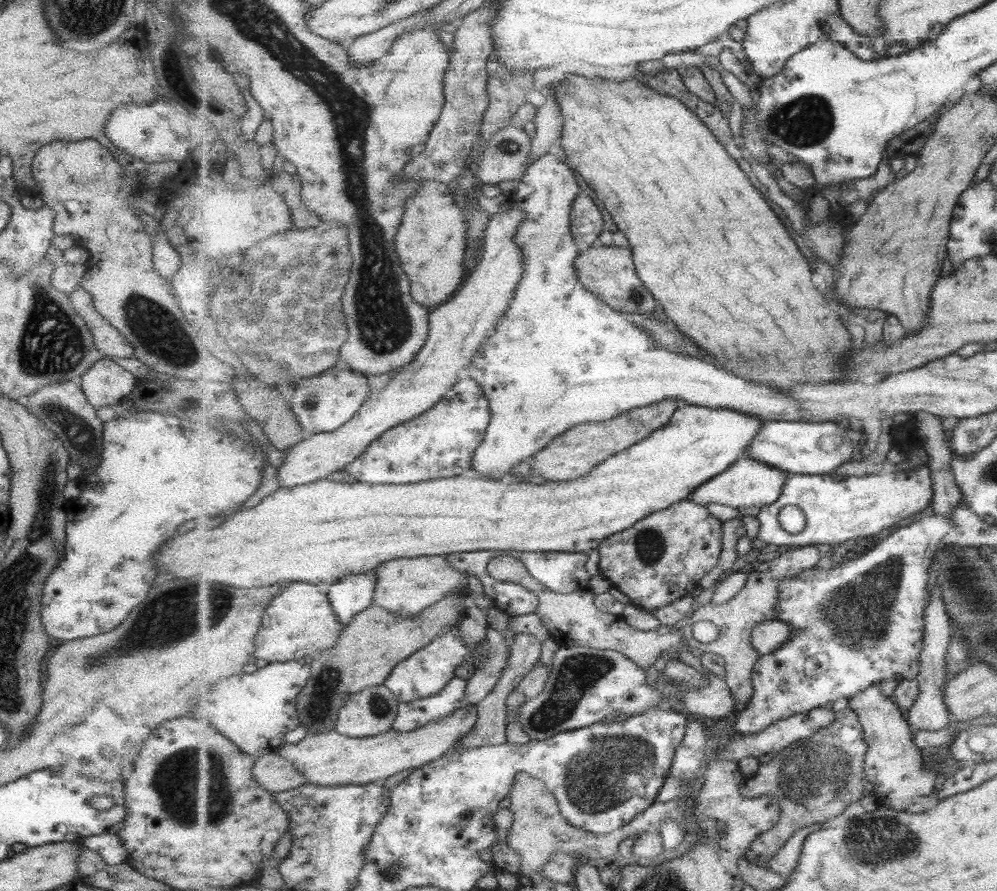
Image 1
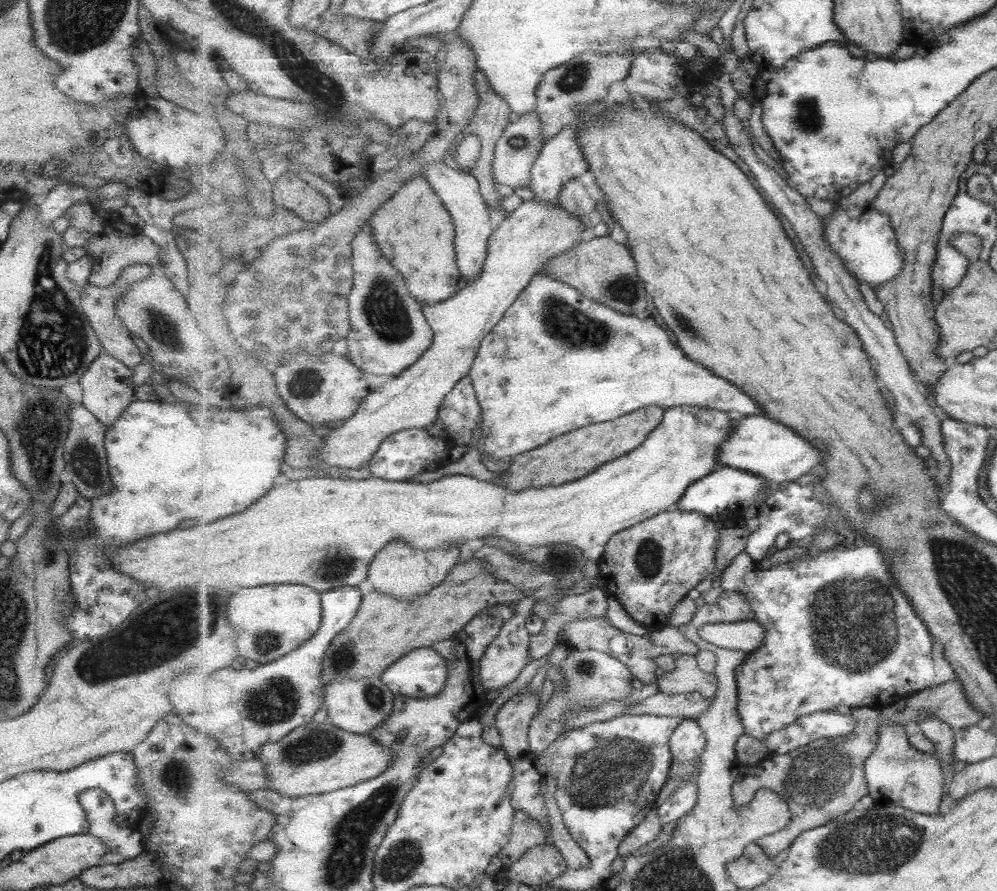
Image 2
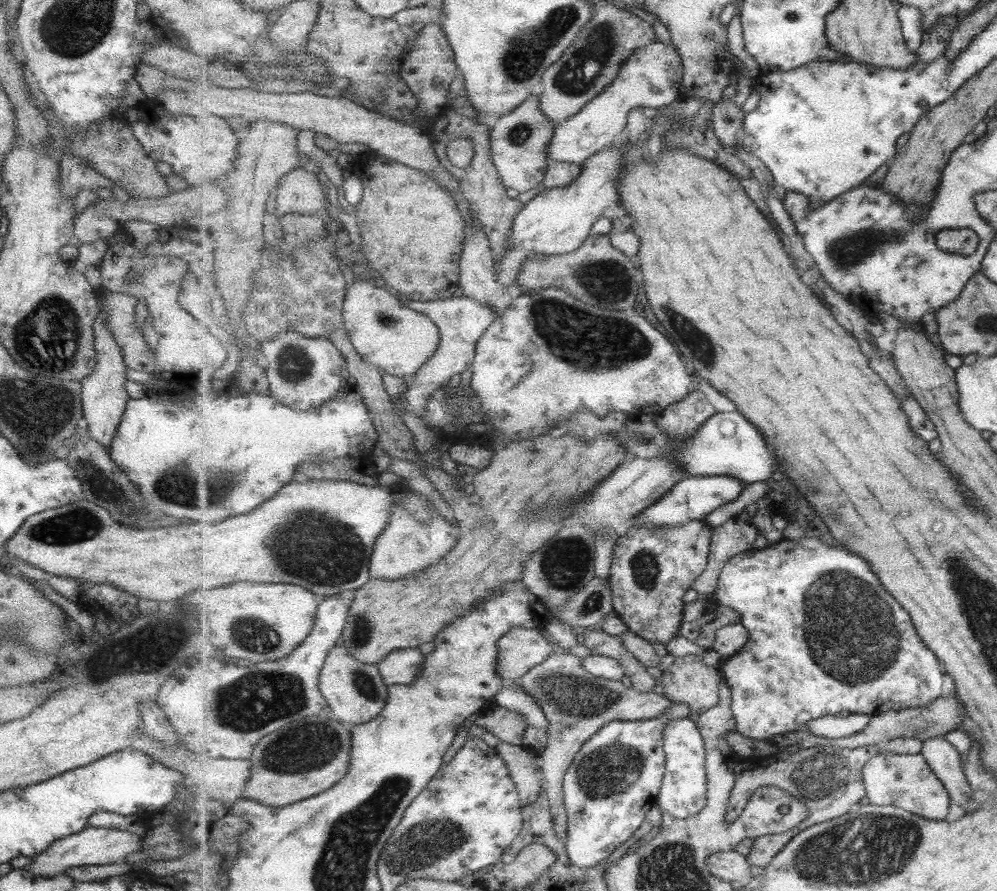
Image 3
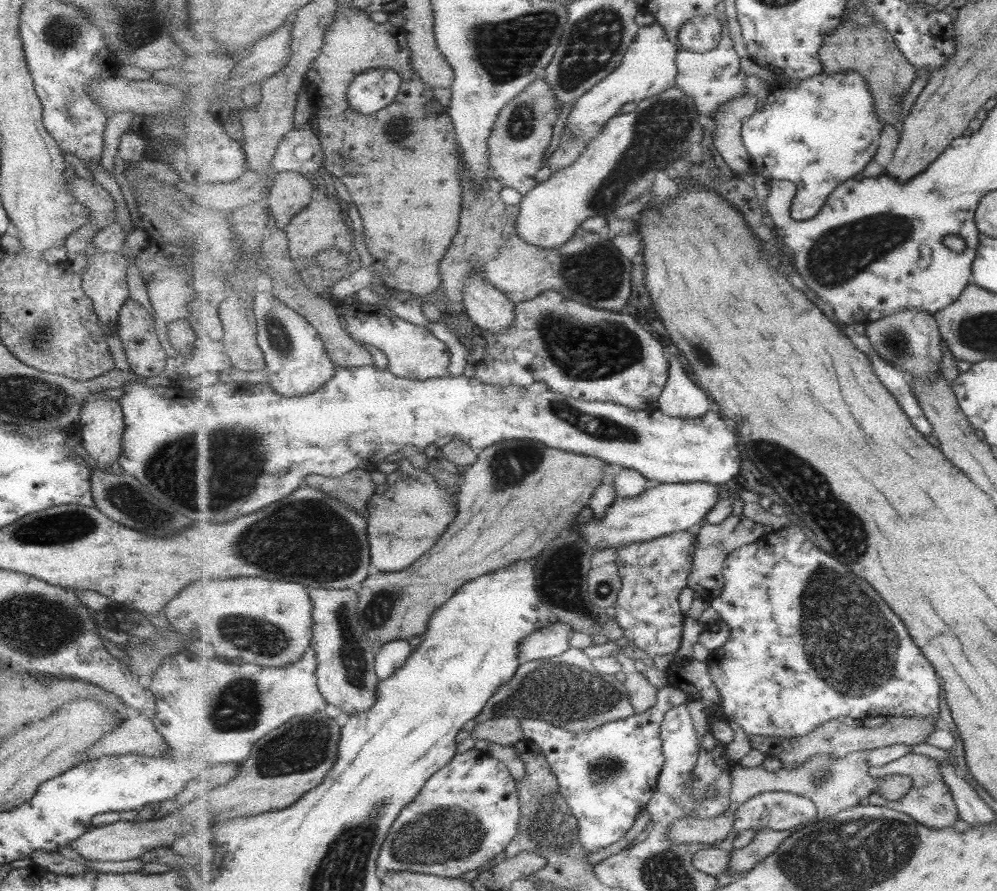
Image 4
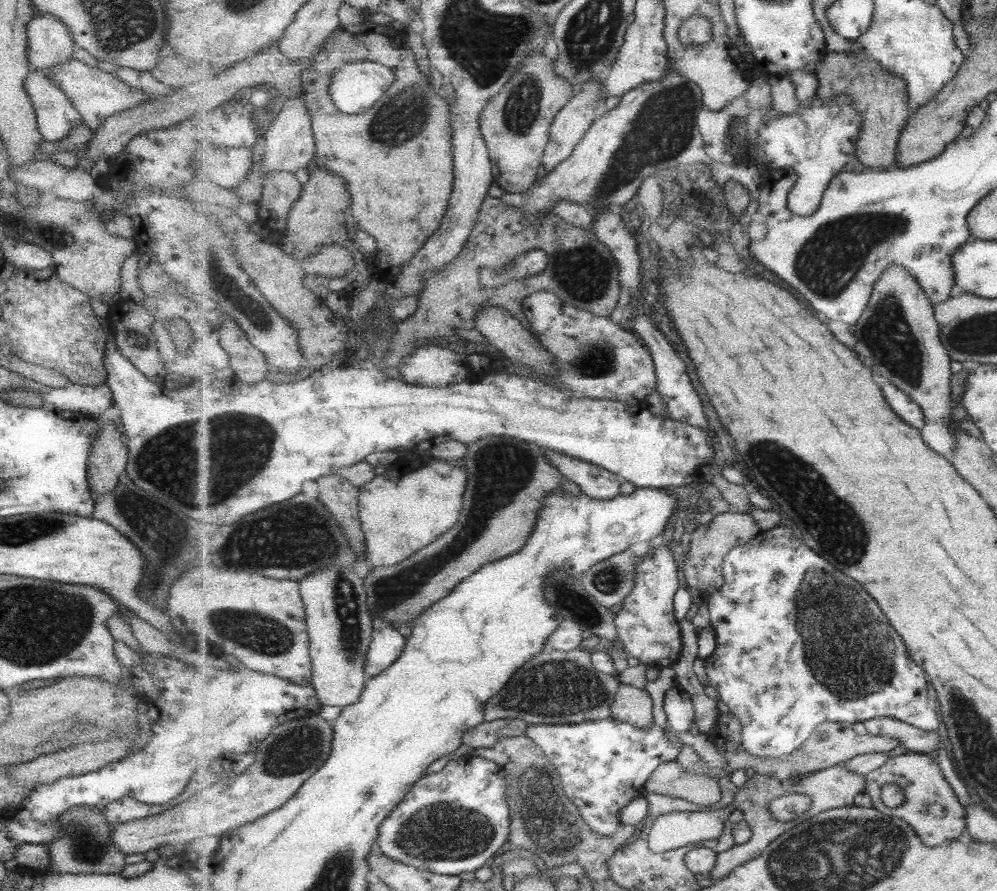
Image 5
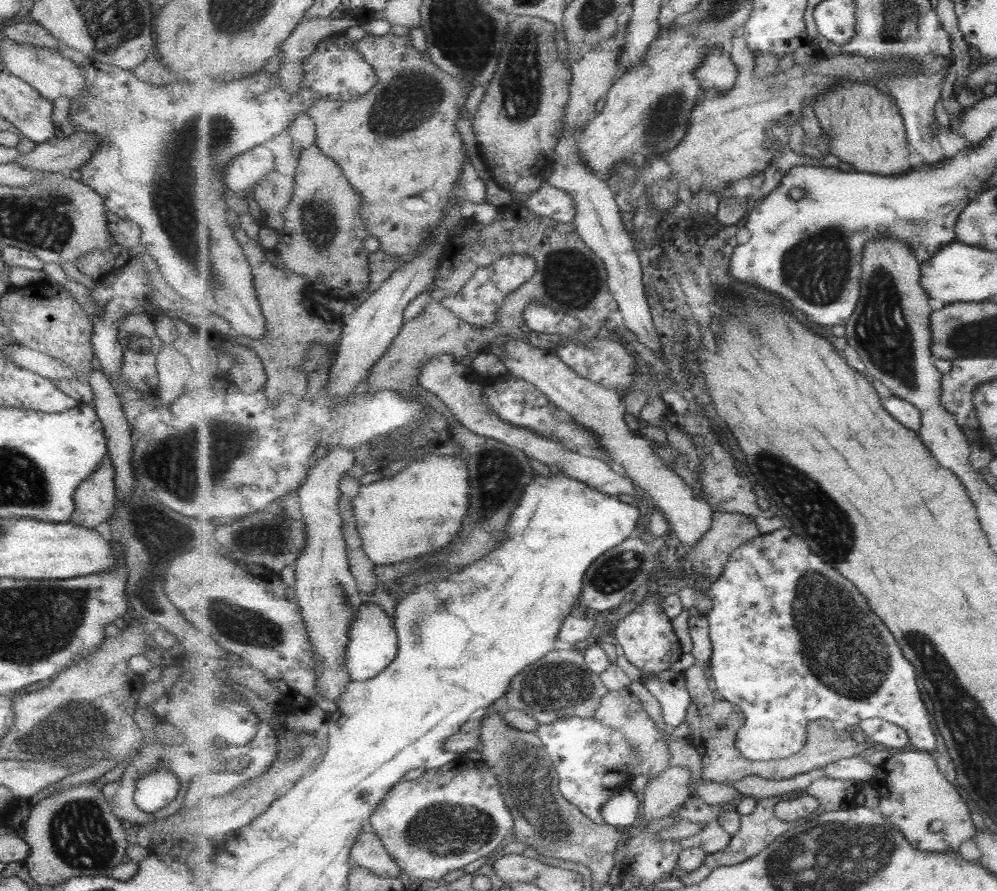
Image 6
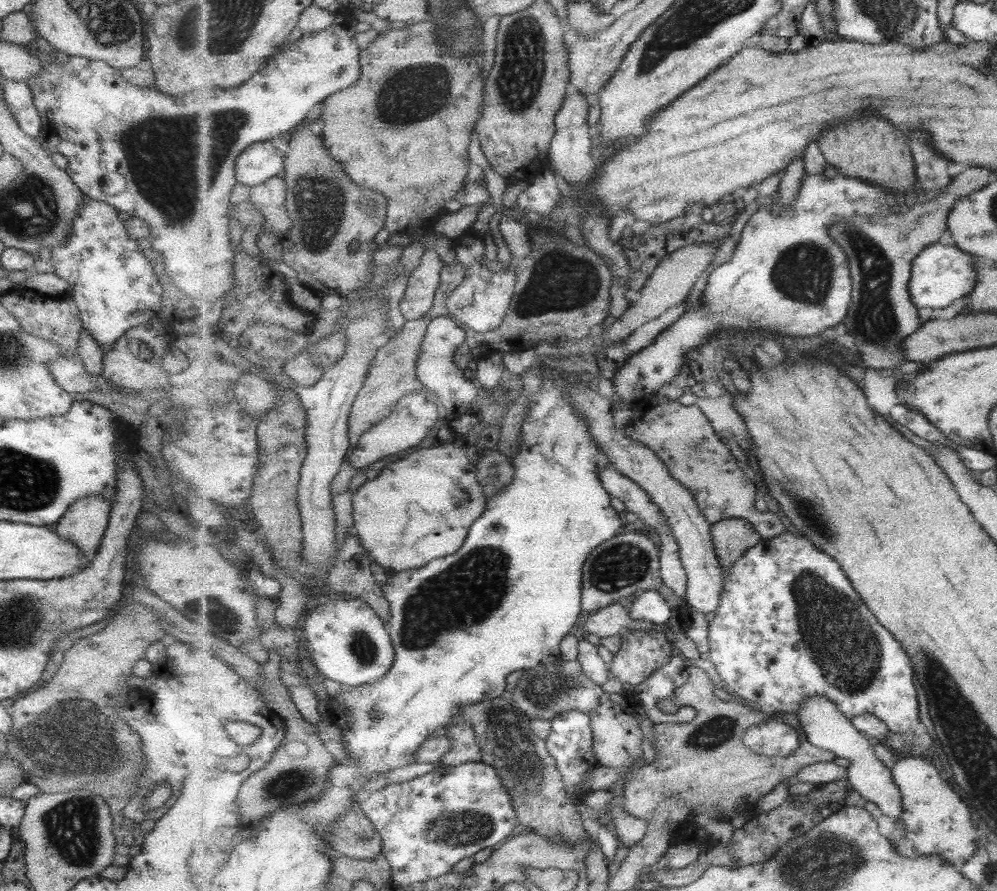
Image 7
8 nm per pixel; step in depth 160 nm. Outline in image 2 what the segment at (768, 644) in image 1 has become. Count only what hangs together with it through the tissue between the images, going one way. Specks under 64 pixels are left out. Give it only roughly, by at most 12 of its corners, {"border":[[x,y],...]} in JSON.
{"border":[[755,620],[710,623],[701,639],[751,653],[767,636]]}

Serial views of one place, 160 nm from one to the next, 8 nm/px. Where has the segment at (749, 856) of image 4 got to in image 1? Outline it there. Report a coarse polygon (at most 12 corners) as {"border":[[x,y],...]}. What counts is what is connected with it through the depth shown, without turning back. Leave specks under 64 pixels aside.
{"border":[[856,710],[790,744],[743,779],[780,822],[750,848],[766,864],[805,826],[865,792]]}

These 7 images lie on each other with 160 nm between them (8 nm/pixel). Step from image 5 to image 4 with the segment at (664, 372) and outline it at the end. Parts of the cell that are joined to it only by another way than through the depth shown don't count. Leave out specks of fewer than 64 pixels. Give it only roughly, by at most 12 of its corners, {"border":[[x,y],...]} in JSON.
{"border":[[675,356],[660,409],[677,418],[703,417],[710,393],[699,388]]}

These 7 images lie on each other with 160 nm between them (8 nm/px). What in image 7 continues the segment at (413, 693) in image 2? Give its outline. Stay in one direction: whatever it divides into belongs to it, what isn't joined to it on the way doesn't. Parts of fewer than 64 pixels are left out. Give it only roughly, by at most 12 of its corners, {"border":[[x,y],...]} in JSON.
{"border":[[356,596],[310,608],[305,656],[326,680],[375,683],[396,648]]}

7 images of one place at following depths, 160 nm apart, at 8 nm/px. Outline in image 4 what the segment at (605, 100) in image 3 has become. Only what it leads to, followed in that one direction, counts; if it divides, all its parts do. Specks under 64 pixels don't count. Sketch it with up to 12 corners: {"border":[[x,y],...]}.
{"border":[[654,20],[620,66],[572,107],[562,142],[593,140],[677,88],[676,42]]}

